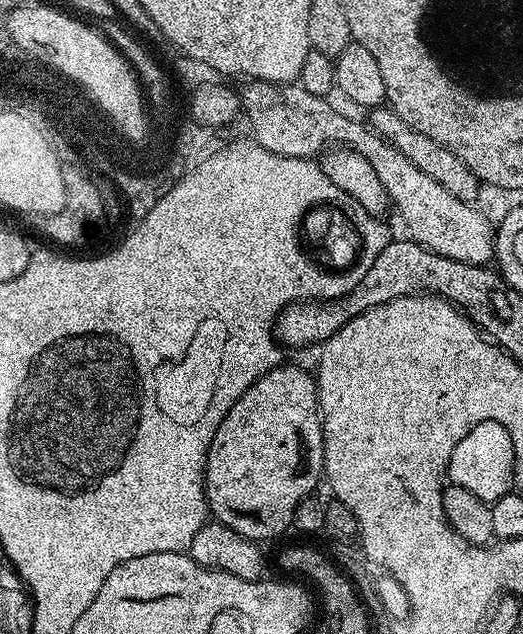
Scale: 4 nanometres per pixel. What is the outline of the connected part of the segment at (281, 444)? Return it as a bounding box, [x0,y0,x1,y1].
[206,363,323,543]

